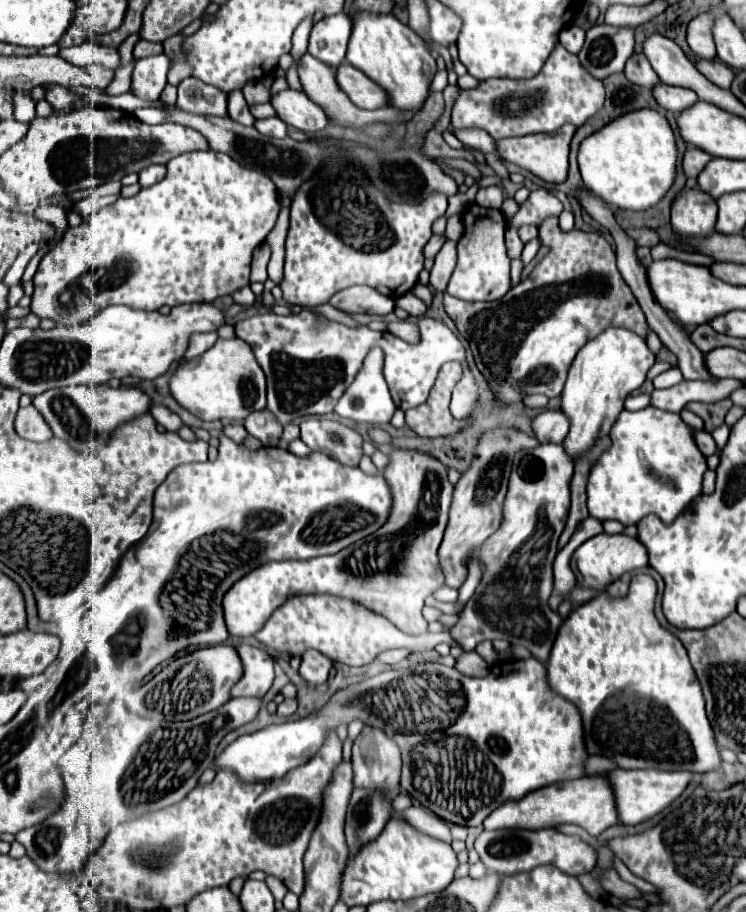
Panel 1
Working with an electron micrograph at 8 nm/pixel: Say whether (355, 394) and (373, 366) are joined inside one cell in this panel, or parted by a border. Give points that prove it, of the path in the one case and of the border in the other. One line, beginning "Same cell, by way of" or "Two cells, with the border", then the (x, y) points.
Same cell, by way of (367, 381)

